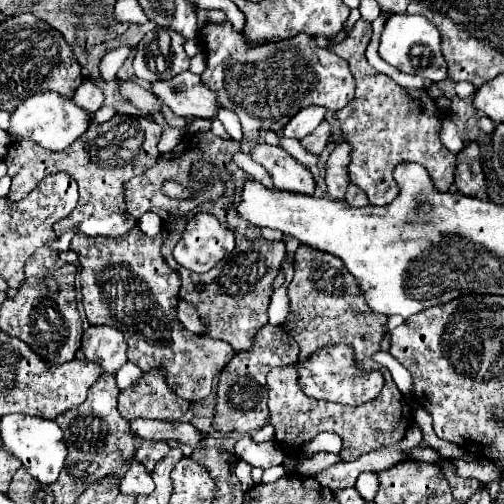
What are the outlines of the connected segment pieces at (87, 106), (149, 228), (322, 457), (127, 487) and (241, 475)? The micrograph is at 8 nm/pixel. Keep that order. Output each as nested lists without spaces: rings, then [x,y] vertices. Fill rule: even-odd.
[[[90,78],[82,80],[82,84],[76,88],[74,102],[78,102],[78,106],[82,106],[84,110],[94,110],[96,112],[102,106],[102,100],[104,100],[102,90]]]
[[[144,214],[138,220],[138,228],[148,236],[158,236],[162,232],[162,220],[156,214]]]
[[[316,452],[314,456],[310,458],[304,458],[300,464],[298,464],[298,472],[304,474],[304,476],[316,476],[318,472],[326,470],[328,466],[340,462],[338,454],[328,454],[328,452]]]
[[[134,462],[126,478],[122,478],[120,482],[120,492],[130,494],[130,496],[148,496],[154,492],[154,480],[144,470],[144,466],[138,466]]]
[[[239,460],[234,468],[234,473],[241,482],[243,491],[248,490],[254,485],[254,482],[251,478],[251,471],[253,467],[245,462],[244,460]]]

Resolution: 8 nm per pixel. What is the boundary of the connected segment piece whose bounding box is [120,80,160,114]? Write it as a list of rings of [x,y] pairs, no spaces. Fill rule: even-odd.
[[[120,80],[120,90],[122,90],[122,96],[126,96],[140,110],[144,110],[148,114],[160,112],[160,100],[154,94],[140,88],[138,84],[134,84],[130,80]]]

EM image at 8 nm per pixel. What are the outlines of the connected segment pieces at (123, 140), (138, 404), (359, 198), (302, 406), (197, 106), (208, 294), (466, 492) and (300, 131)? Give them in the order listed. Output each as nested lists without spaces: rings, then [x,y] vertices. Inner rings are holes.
[[[118,114],[104,124],[94,124],[74,146],[68,146],[62,152],[52,152],[38,146],[34,140],[18,140],[12,142],[8,154],[4,158],[8,166],[8,176],[12,178],[12,186],[8,198],[18,202],[26,198],[40,180],[50,172],[66,172],[70,178],[78,182],[80,200],[78,206],[65,218],[56,222],[52,229],[56,236],[62,236],[76,228],[86,218],[106,218],[114,212],[126,212],[126,202],[122,198],[122,186],[134,176],[148,170],[158,160],[160,152],[156,148],[162,134],[162,126],[144,116],[128,116]],[[62,226],[62,228],[60,228]]]
[[[154,368],[150,372],[144,372],[140,376],[140,380],[128,388],[122,390],[118,396],[118,412],[122,414],[122,418],[126,420],[136,420],[136,418],[144,418],[144,420],[166,420],[166,422],[176,422],[180,418],[184,418],[184,414],[188,412],[190,404],[182,398],[178,398],[174,394],[174,390],[166,384],[166,376],[162,372],[162,368]]]
[[[350,184],[348,186],[348,192],[346,192],[346,202],[350,204],[350,206],[366,206],[368,204],[368,196],[366,196],[366,192],[364,190],[360,190],[356,184]]]
[[[284,366],[284,368],[272,370],[268,374],[268,410],[270,410],[268,424],[274,426],[274,430],[276,430],[274,438],[276,438],[276,444],[280,446],[280,450],[288,458],[300,460],[302,446],[312,442],[312,438],[316,434],[334,432],[342,438],[342,450],[340,450],[342,462],[350,462],[374,448],[400,442],[404,438],[406,430],[414,424],[412,408],[408,406],[402,392],[394,386],[392,376],[386,370],[382,374],[386,378],[386,384],[384,384],[382,392],[378,394],[378,398],[356,408],[356,406],[342,406],[342,404],[330,404],[326,400],[308,398],[298,386],[296,366]]]
[[[182,72],[172,80],[154,82],[152,90],[178,116],[198,116],[214,120],[218,116],[218,110],[222,108],[218,104],[216,92],[206,88],[200,76],[192,72]]]
[[[184,220],[166,224],[164,244],[162,244],[162,256],[166,264],[180,274],[180,298],[192,304],[198,310],[200,318],[208,324],[208,332],[206,332],[208,338],[228,342],[236,352],[248,350],[252,346],[256,332],[268,324],[268,304],[272,296],[272,282],[284,260],[284,252],[286,252],[284,242],[268,242],[264,238],[258,238],[252,242],[238,234],[236,250],[228,254],[214,270],[198,276],[198,274],[190,274],[184,268],[178,270],[178,266],[174,266],[172,250],[180,240],[182,230],[184,230]]]
[[[440,462],[442,464],[442,468],[444,468],[444,474],[446,474],[446,480],[450,482],[450,486],[452,486],[452,494],[458,498],[458,500],[466,500],[466,498],[470,498],[470,494],[474,494],[474,490],[478,490],[478,486],[482,486],[482,482],[480,480],[474,480],[474,478],[460,478],[456,472],[454,472],[454,468],[450,466],[450,464],[444,464],[444,462]]]
[[[308,106],[306,110],[300,110],[298,116],[294,116],[286,124],[286,128],[284,128],[282,134],[286,138],[300,140],[300,138],[308,136],[312,130],[318,128],[318,124],[324,120],[324,114],[326,114],[326,110],[318,110],[318,106]]]

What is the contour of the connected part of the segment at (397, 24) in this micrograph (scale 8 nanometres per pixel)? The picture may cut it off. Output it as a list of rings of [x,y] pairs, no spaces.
[[[394,14],[386,26],[384,26],[384,32],[380,36],[380,56],[390,64],[394,66],[396,70],[400,72],[406,72],[406,74],[416,74],[424,80],[430,80],[430,82],[442,82],[446,80],[448,76],[448,64],[442,56],[442,50],[440,50],[440,32],[436,30],[434,24],[430,24],[428,18],[424,16],[400,16],[400,14]]]

